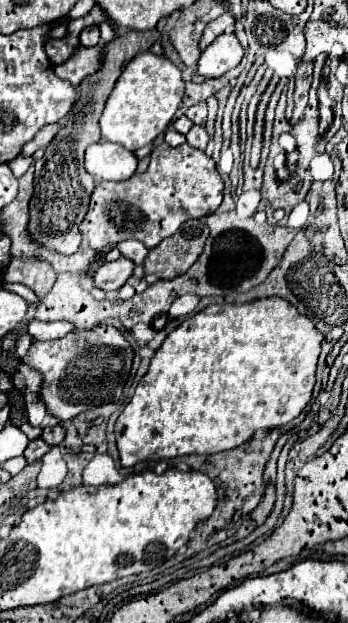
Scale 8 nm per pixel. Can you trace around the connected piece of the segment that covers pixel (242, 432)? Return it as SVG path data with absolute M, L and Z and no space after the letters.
M280 297L258 299L258 301L242 303L242 305L230 305L230 303L210 305L204 311L196 313L194 317L186 319L180 327L176 327L166 337L162 347L156 351L156 355L152 357L148 373L140 379L134 397L130 399L130 403L124 407L124 411L120 413L120 417L116 421L114 431L116 431L116 443L118 443L122 467L134 467L138 461L160 461L160 459L170 459L170 457L178 457L178 455L190 455L190 453L212 455L212 453L230 451L230 449L236 449L240 445L248 443L254 437L254 433L260 429L270 431L270 429L276 429L276 427L290 423L292 419L296 419L304 411L304 407L312 399L312 391L316 385L316 363L318 363L322 341L324 341L324 335L312 325L312 321L308 321L308 317L298 313L298 309L292 303L282 301Z

